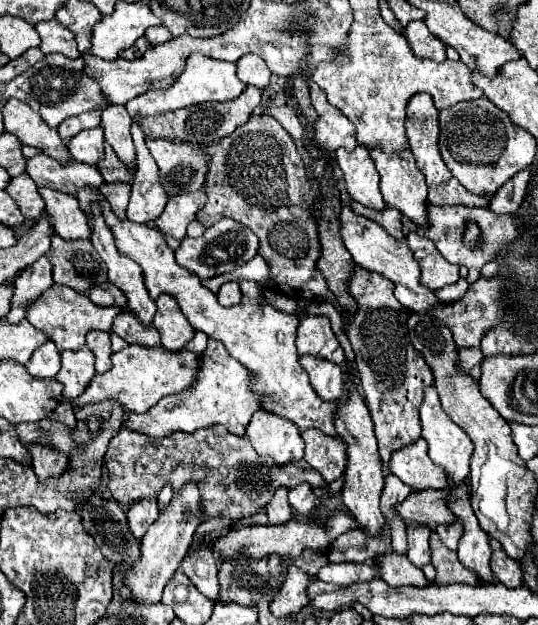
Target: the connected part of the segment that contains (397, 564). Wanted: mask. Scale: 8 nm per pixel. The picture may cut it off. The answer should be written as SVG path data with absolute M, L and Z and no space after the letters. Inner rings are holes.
M386 553L386 555L376 555L374 559L376 559L374 567L376 567L378 577L392 587L428 585L422 569L414 567L406 555Z

